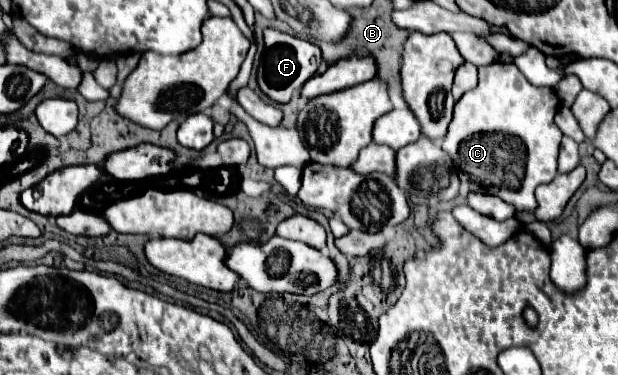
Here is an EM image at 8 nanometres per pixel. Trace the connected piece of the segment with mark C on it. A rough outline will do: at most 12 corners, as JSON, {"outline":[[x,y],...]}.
{"outline":[[478,67],[442,149],[518,211],[556,177],[552,87]]}

